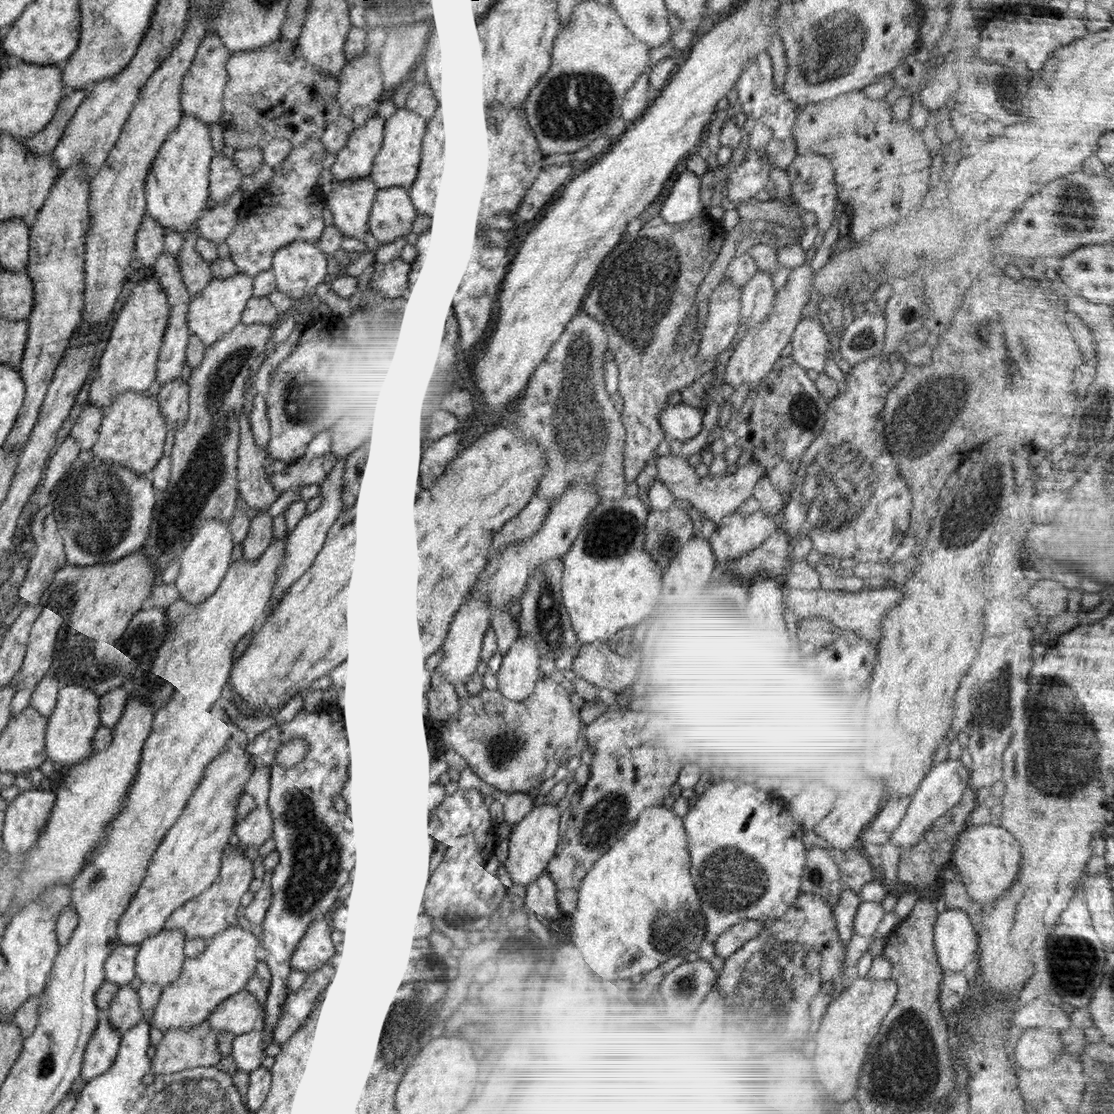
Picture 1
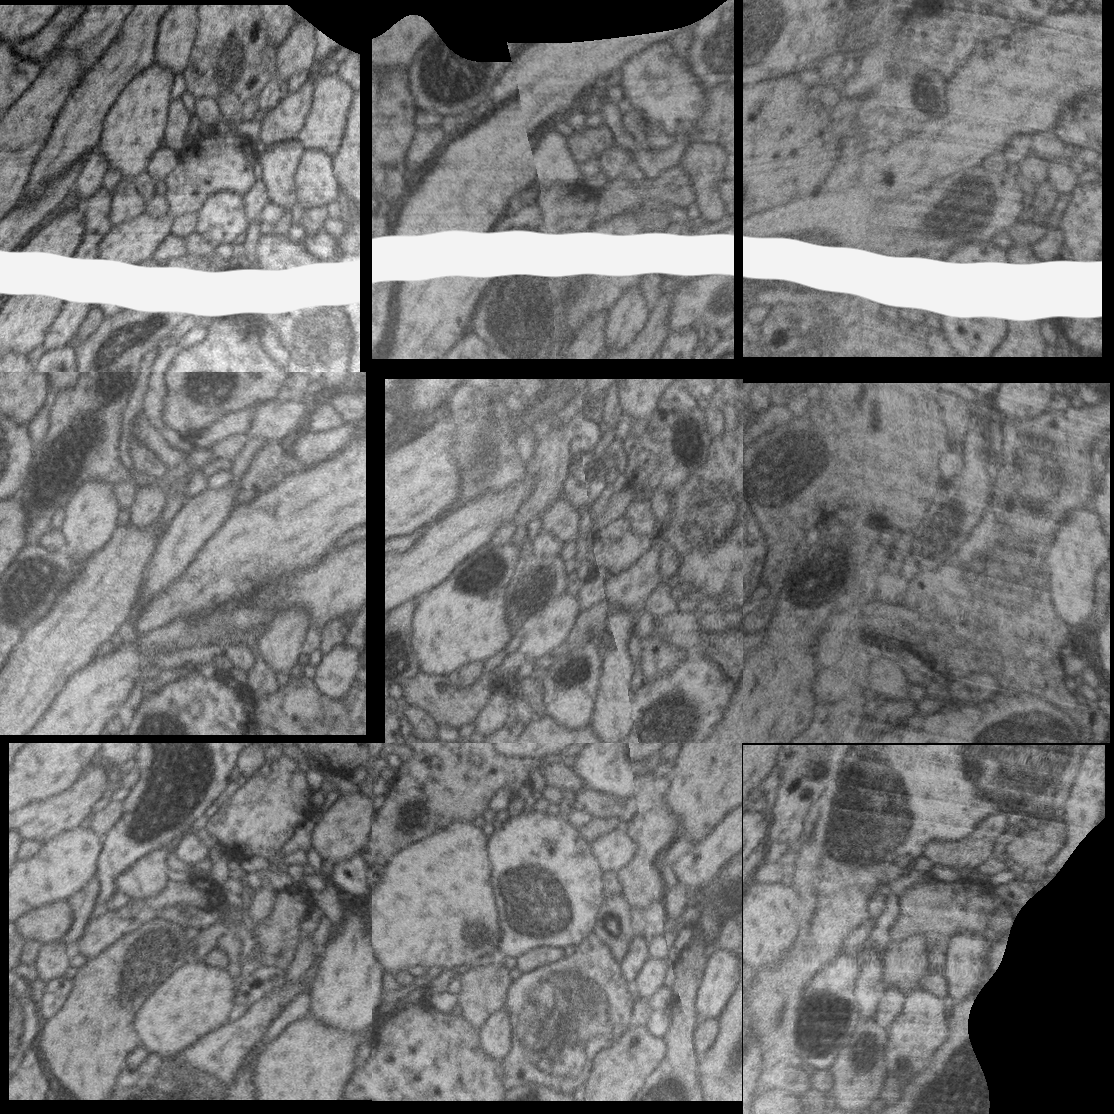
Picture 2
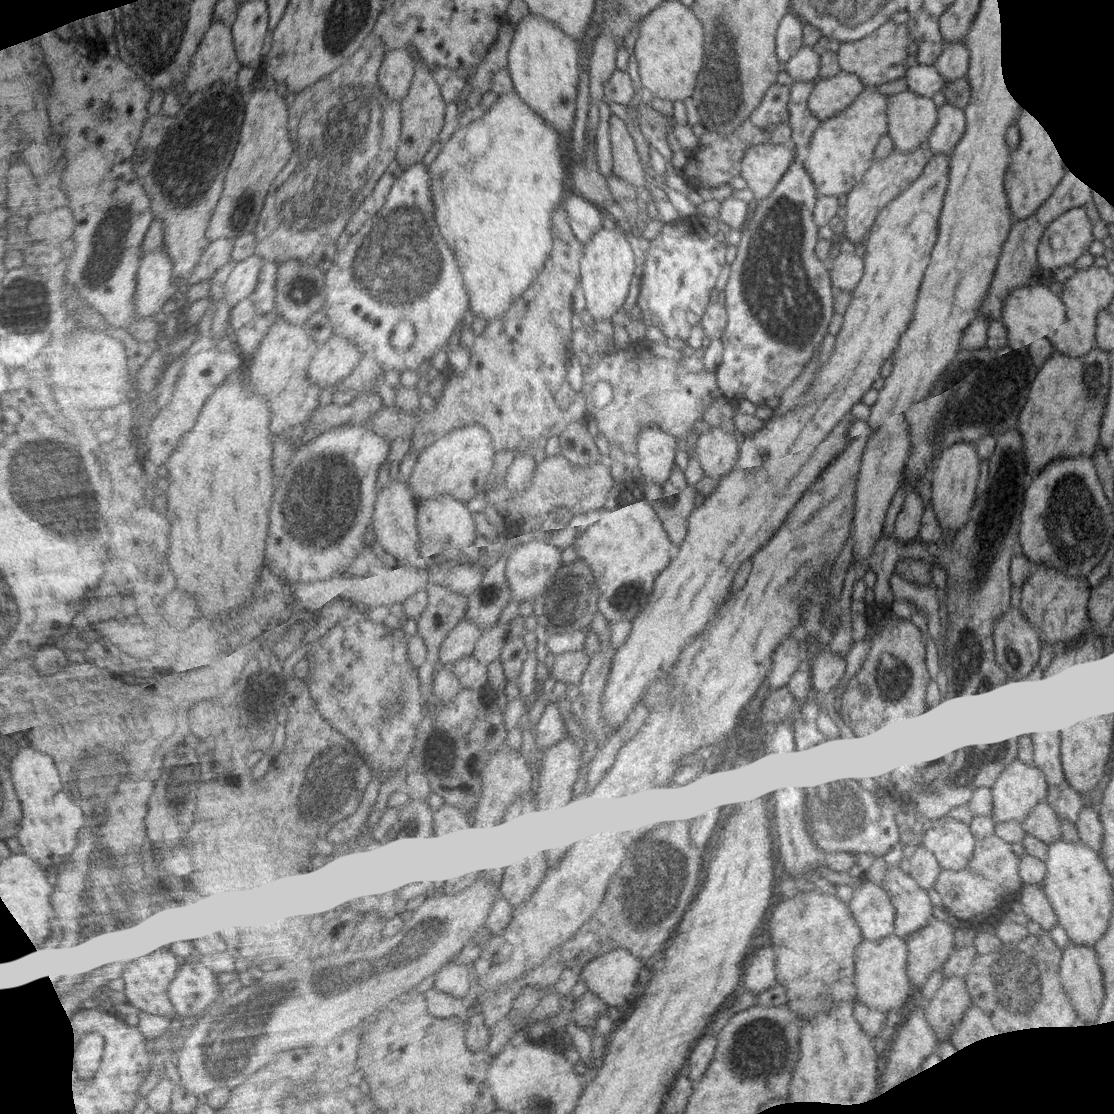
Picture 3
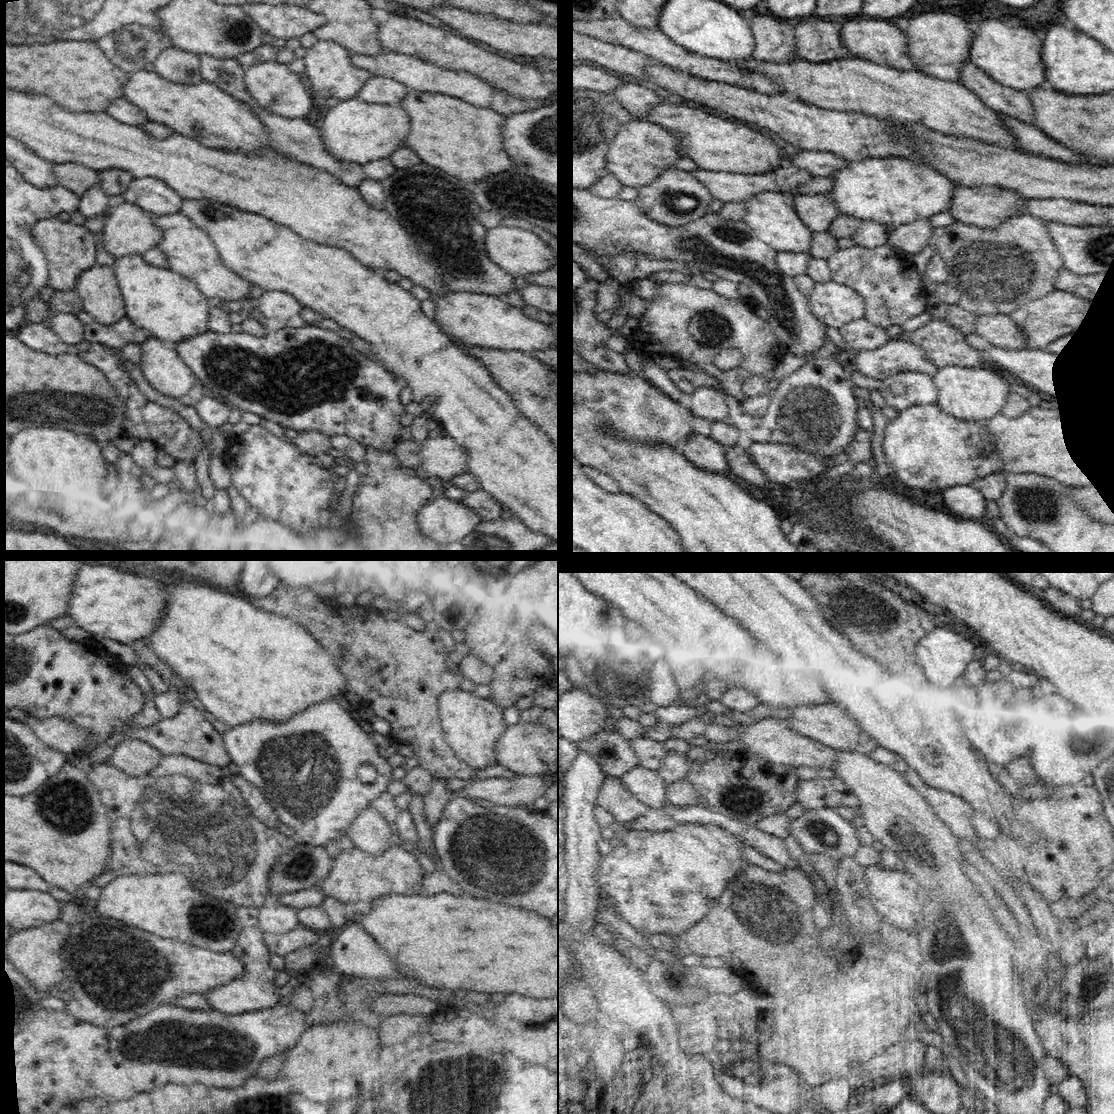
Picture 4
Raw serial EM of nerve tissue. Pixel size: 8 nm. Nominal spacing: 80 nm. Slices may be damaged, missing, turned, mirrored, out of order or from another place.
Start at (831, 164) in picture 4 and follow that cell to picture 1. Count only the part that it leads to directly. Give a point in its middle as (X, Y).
(150, 238)

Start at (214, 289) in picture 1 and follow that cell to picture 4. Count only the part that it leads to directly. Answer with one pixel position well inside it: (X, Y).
(773, 216)

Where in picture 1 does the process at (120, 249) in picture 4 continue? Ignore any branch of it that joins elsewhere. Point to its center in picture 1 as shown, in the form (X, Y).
(159, 961)

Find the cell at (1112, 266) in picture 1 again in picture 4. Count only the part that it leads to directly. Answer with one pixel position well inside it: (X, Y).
(939, 1095)

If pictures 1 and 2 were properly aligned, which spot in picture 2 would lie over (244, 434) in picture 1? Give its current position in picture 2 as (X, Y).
(133, 394)

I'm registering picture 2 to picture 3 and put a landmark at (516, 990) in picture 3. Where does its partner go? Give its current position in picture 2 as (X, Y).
(658, 185)

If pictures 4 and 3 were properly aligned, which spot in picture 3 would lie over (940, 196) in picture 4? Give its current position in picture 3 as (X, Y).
(1079, 925)

